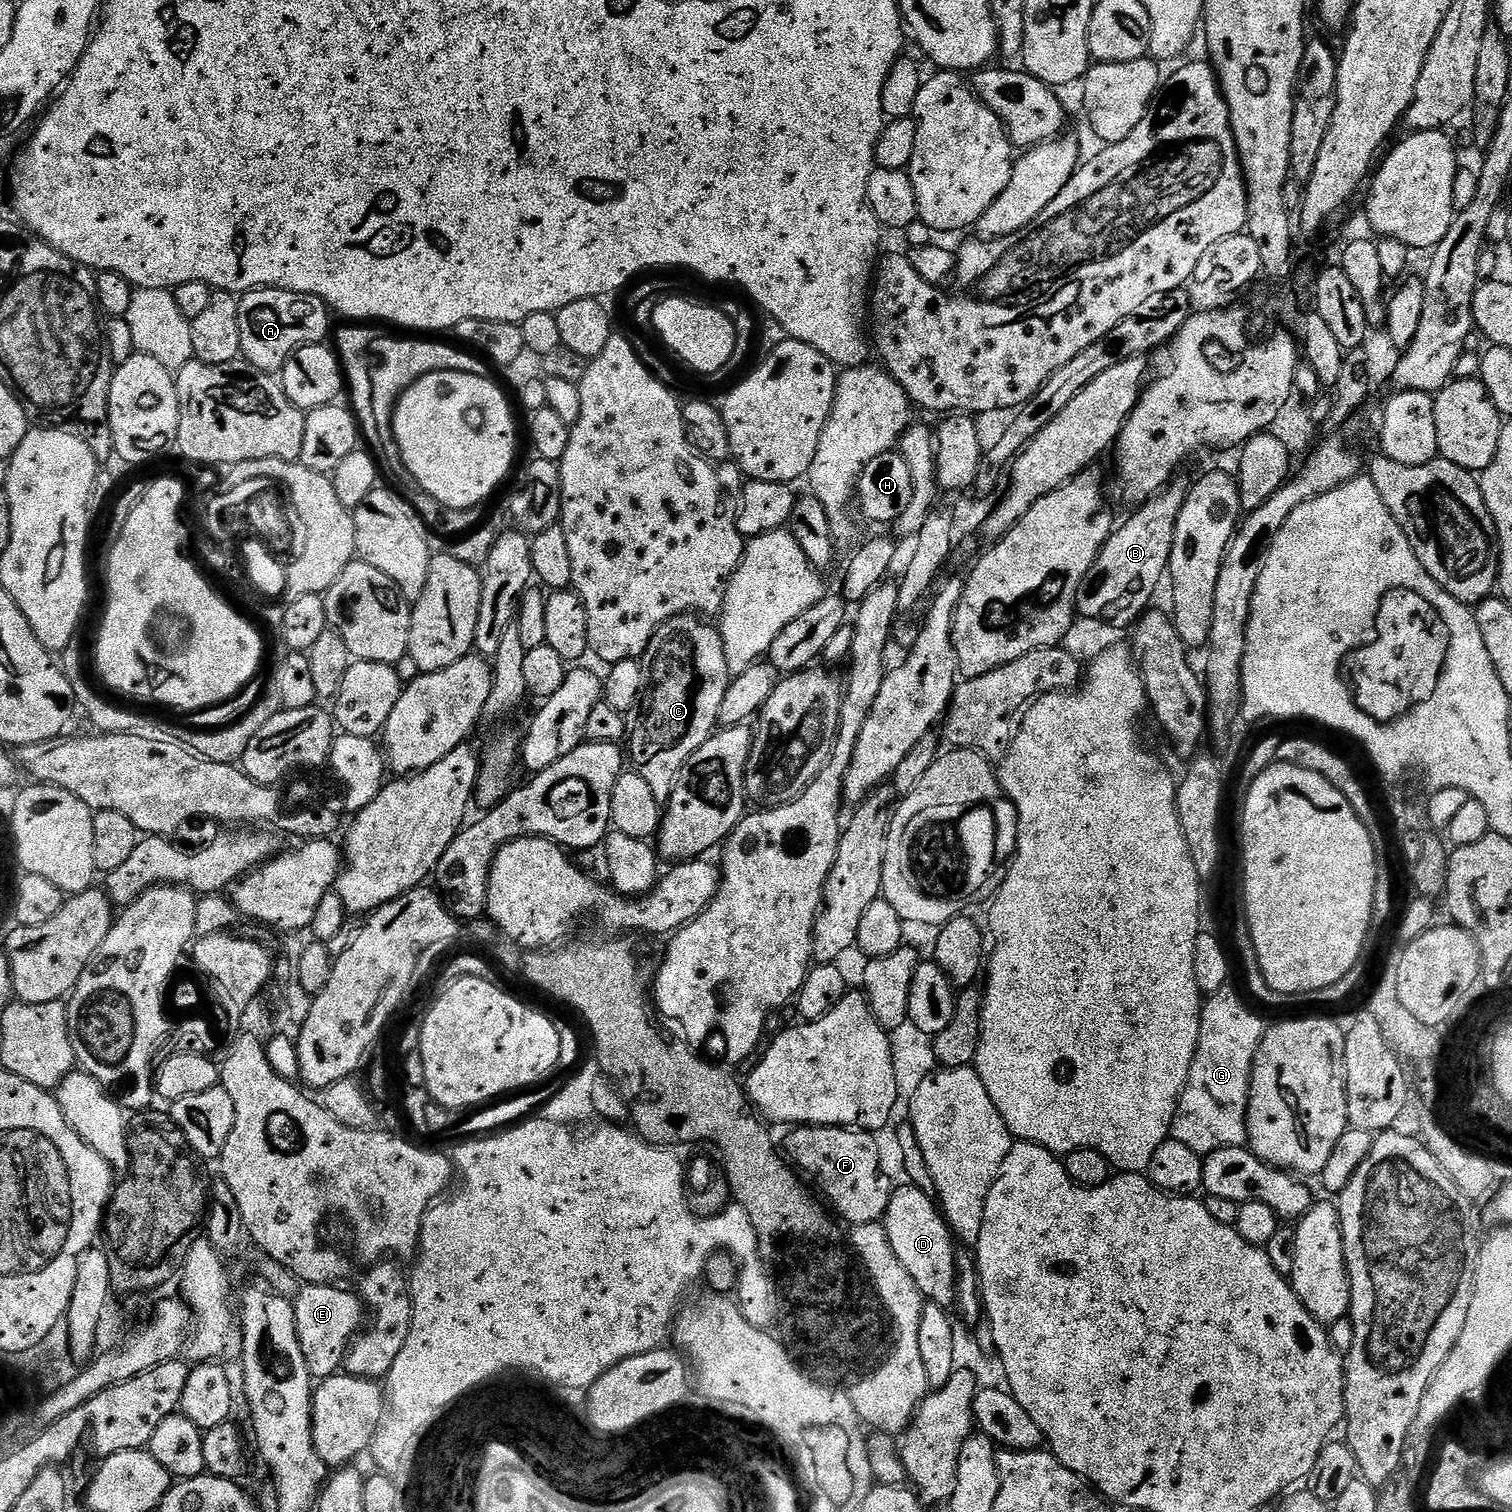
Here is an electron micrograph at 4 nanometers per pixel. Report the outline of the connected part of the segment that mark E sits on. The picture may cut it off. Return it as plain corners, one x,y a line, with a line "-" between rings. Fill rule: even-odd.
304,1284
301,1292
294,1296
298,1342
302,1346
302,1358
306,1358
306,1370
310,1370
313,1381
319,1382
337,1375
344,1367
344,1355
366,1324
366,1305
355,1291
347,1292
344,1286
334,1284

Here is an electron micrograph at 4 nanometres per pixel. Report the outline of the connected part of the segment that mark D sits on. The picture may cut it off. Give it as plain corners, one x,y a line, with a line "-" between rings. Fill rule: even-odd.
910,1184
905,1188
893,1191
888,1209
884,1211
882,1223
886,1238
898,1258
898,1262
902,1262
906,1274
910,1274
910,1278
914,1278
914,1286
918,1286
920,1295
924,1297
925,1301
951,1309
956,1302
956,1253
958,1248
957,1245
952,1245
954,1232
949,1227
944,1213
938,1207
937,1201
916,1188
915,1185

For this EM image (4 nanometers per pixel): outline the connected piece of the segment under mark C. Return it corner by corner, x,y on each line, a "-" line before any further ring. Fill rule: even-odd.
696,614
670,618
658,626
642,657
640,669
644,675
644,690
638,704
640,717
633,728
631,725
626,745
628,744
629,748
627,751
630,753
631,767
650,786
650,790
654,790
654,798
658,798
661,806
667,805
676,776
690,758
690,754
694,754
698,746
705,744
712,737
712,733
717,731
722,698
726,698
730,683
726,652
719,631
713,625
711,628
703,622
708,623

